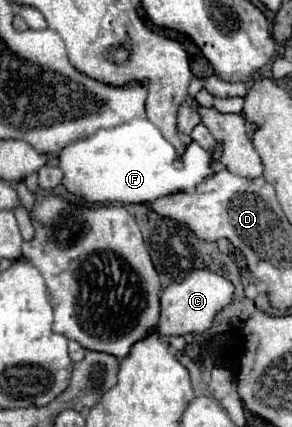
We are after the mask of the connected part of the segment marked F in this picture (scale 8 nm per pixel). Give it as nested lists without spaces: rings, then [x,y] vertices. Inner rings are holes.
[[[133,119],[133,121],[123,123],[119,127],[113,127],[113,129],[101,129],[87,139],[81,139],[81,141],[67,145],[59,153],[59,167],[65,173],[65,179],[63,179],[65,189],[85,197],[85,201],[129,205],[129,203],[149,203],[149,201],[155,201],[159,197],[165,197],[171,193],[181,193],[181,191],[193,193],[201,181],[209,179],[215,173],[213,163],[221,159],[221,153],[223,153],[221,143],[215,143],[215,149],[211,153],[211,151],[203,149],[197,141],[191,141],[185,147],[185,151],[179,155],[175,151],[175,147],[161,135],[161,131],[149,119]],[[175,161],[181,161],[183,167],[177,169],[173,165]]]

